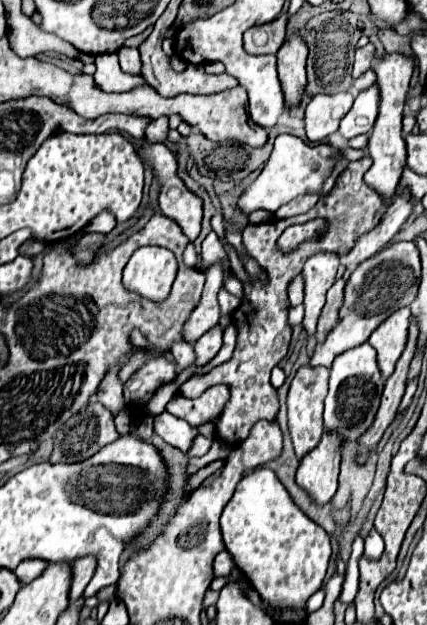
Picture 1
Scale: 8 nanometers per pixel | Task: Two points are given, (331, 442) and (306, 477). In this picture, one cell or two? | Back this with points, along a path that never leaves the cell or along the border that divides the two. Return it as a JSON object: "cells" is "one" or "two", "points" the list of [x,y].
{"cells":"one","points":[[323,458]]}

